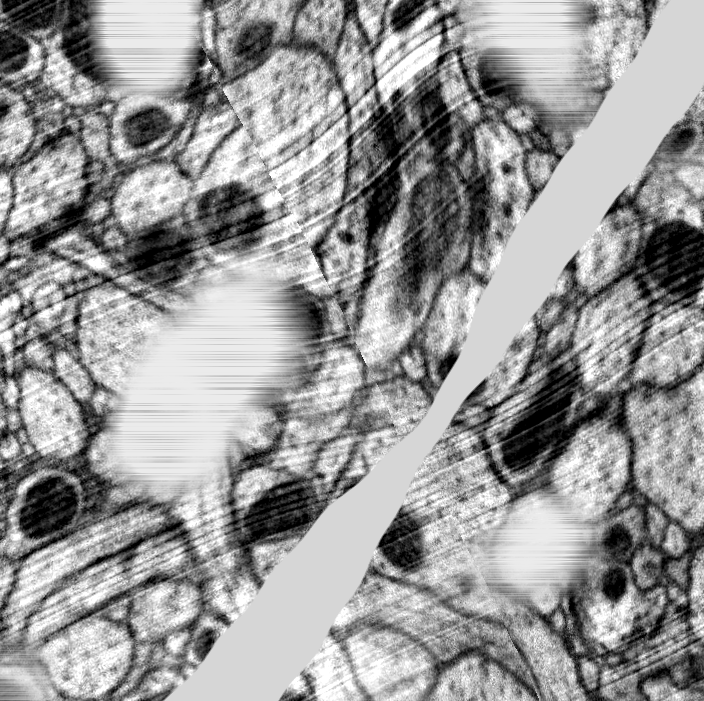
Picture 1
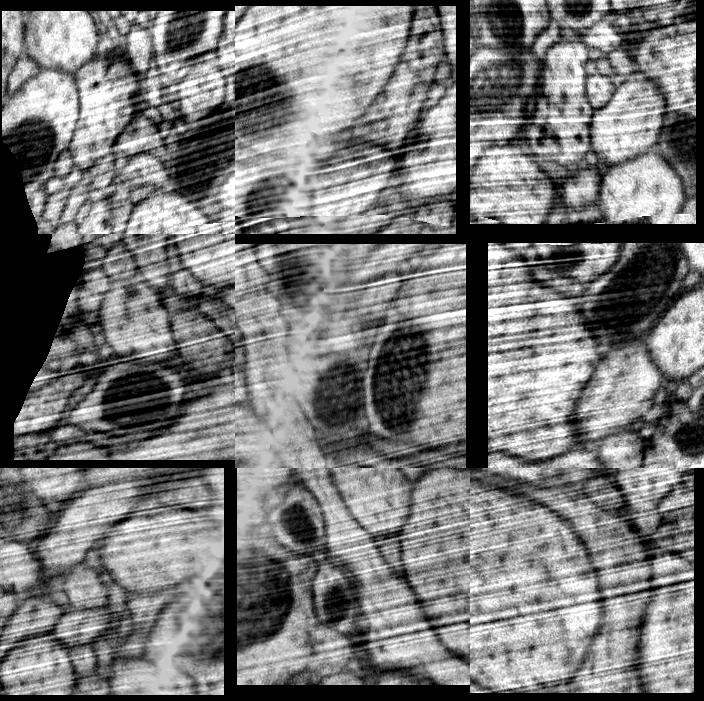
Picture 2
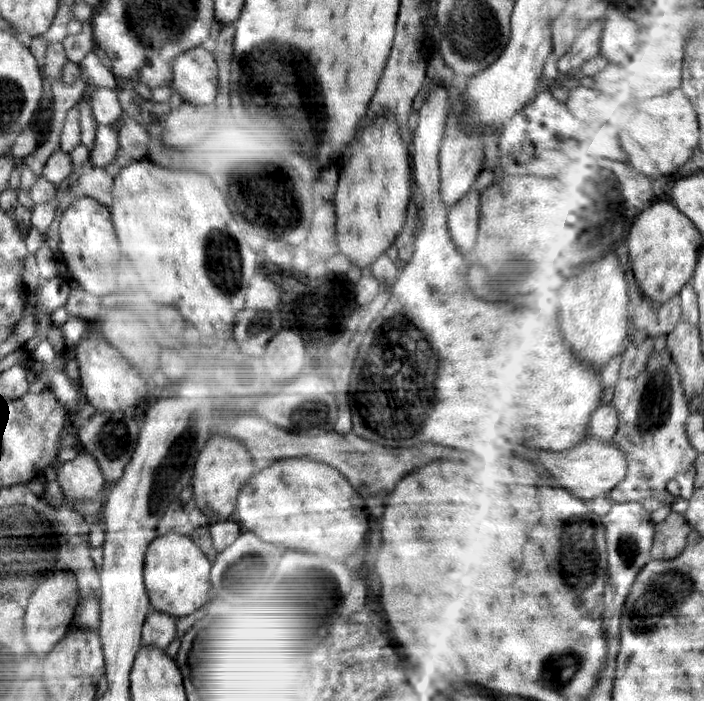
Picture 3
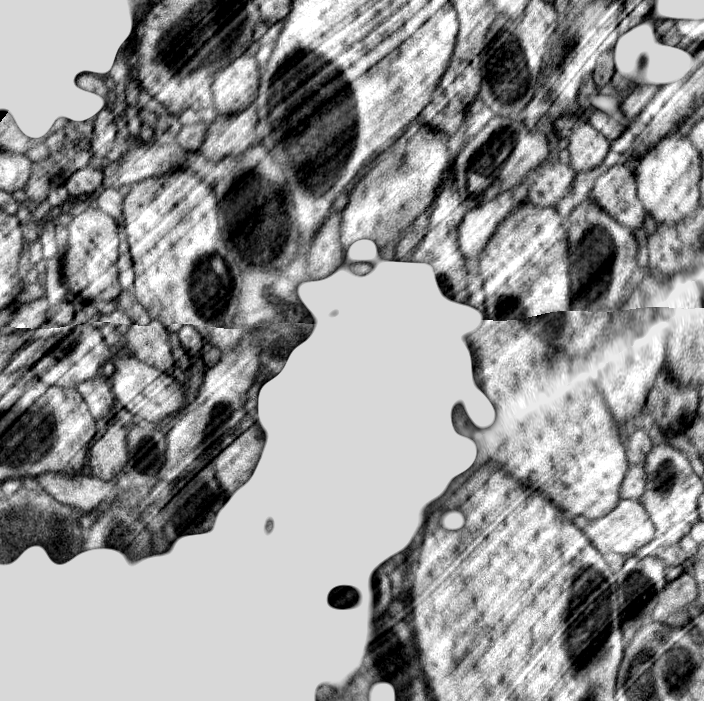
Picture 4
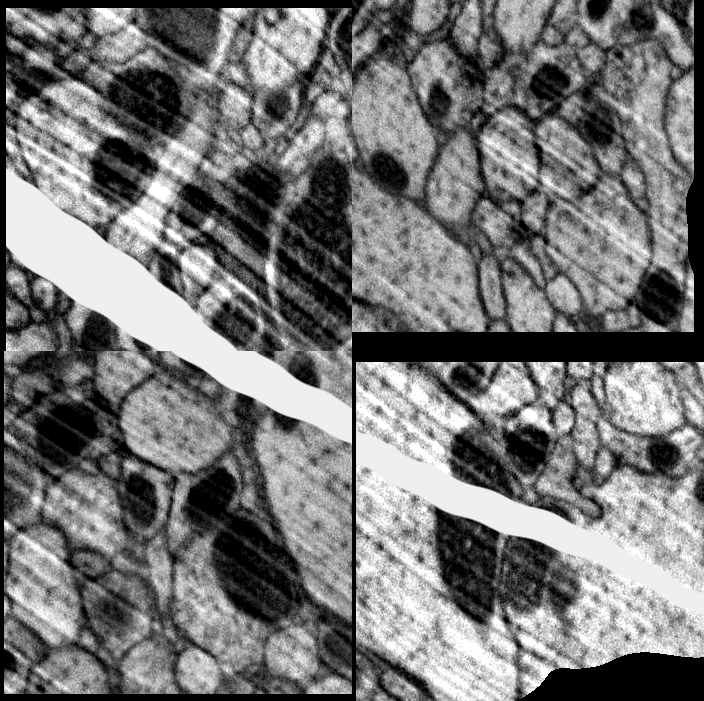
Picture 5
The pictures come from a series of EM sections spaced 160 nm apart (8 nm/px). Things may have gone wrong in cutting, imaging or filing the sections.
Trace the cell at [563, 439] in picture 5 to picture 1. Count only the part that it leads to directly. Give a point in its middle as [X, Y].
[620, 687]

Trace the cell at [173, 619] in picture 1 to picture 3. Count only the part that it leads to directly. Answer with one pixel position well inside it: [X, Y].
[224, 470]

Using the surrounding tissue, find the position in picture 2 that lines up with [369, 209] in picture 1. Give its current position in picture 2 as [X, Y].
[416, 102]

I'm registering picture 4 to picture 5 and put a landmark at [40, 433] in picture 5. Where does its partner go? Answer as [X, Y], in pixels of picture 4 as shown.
[161, 497]

